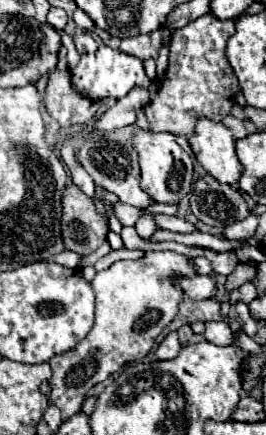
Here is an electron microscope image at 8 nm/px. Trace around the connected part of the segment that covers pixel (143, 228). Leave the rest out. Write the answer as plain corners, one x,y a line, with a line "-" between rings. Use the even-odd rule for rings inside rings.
153,203
153,205
149,205
149,207
143,211
143,215
139,217
137,225
135,225
139,237
147,239
147,237
153,235
153,231
157,229
157,225
155,225
155,215
159,215
159,213
173,213
173,215
175,215
177,209
179,209
179,205
167,205
167,203

